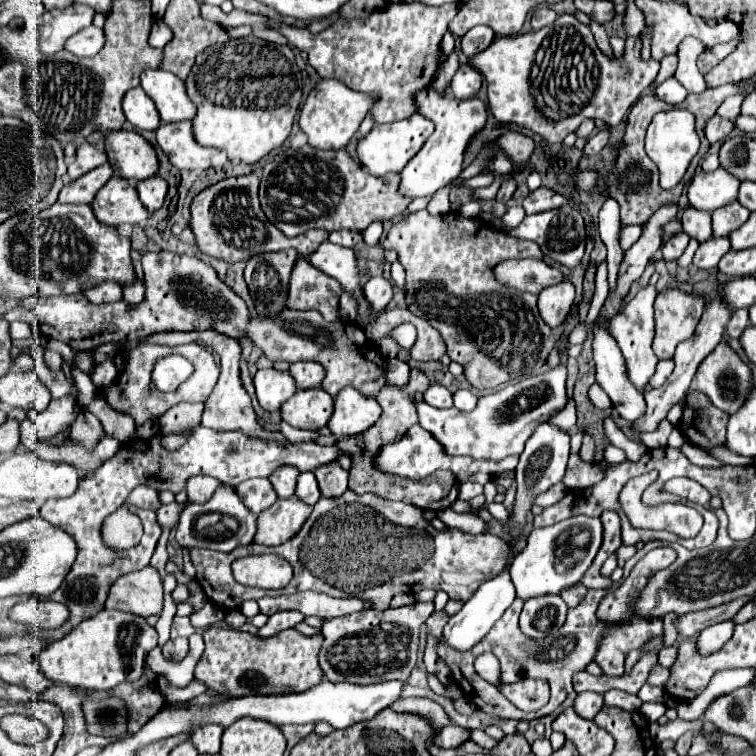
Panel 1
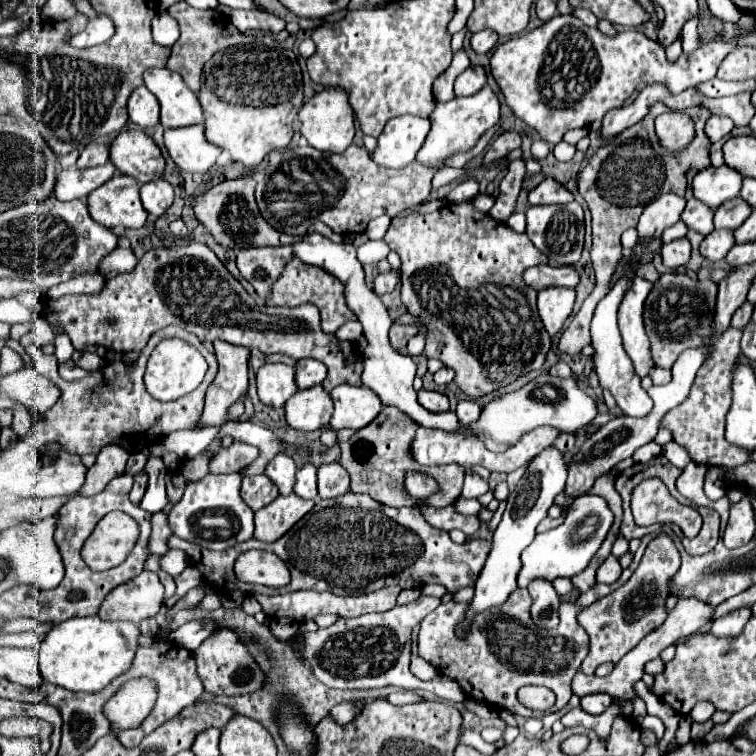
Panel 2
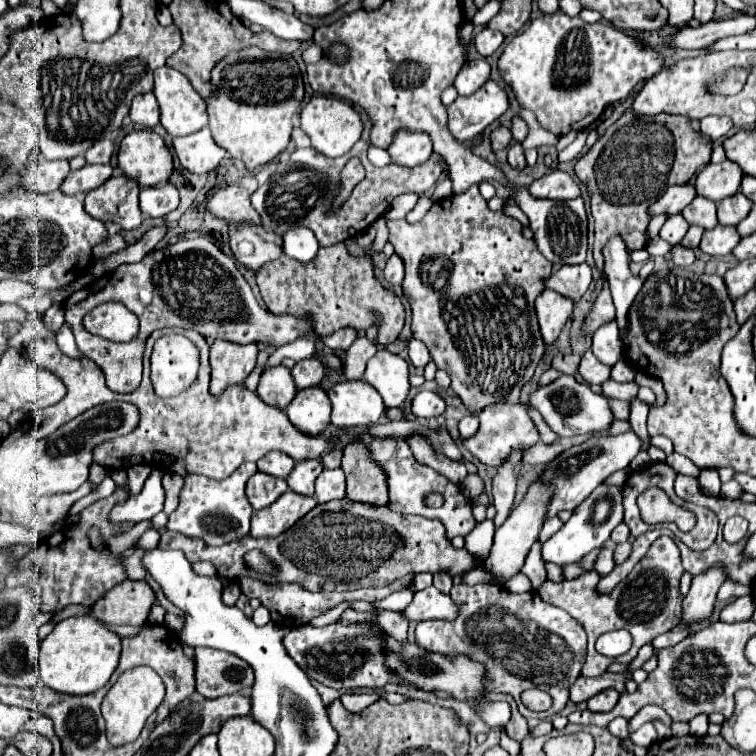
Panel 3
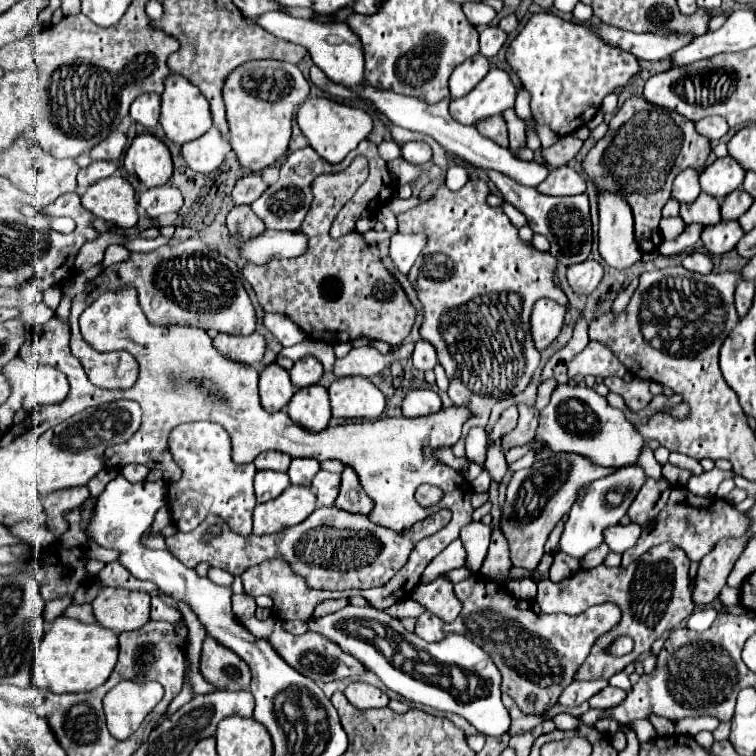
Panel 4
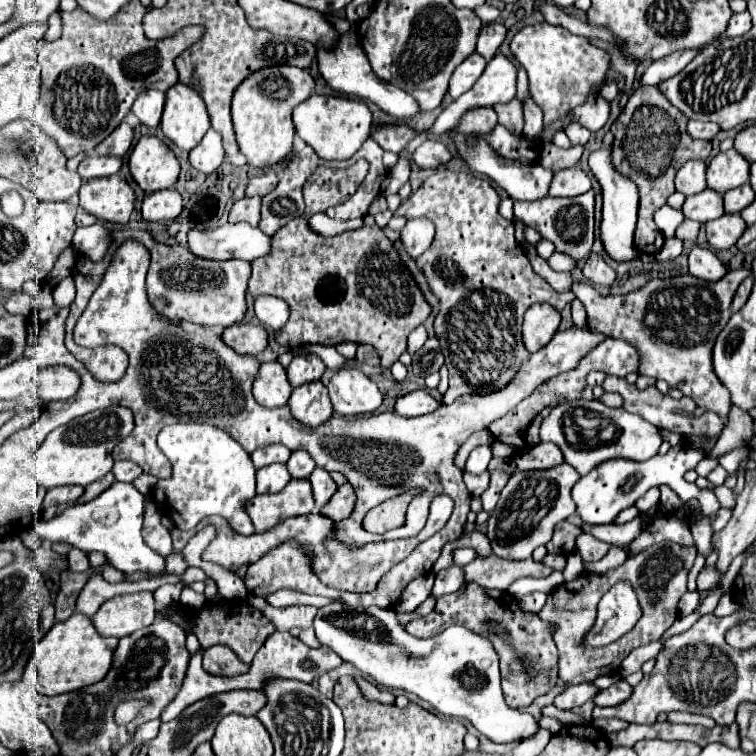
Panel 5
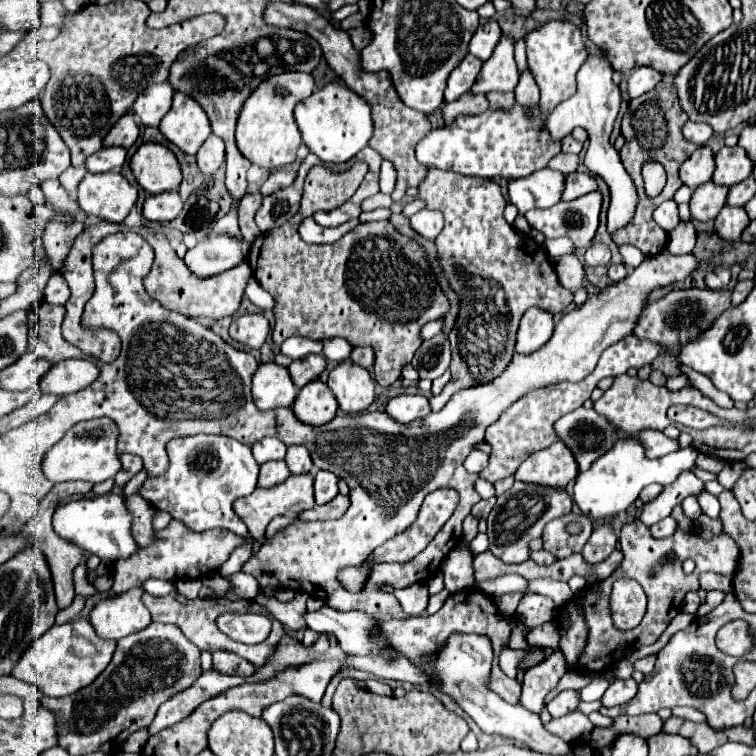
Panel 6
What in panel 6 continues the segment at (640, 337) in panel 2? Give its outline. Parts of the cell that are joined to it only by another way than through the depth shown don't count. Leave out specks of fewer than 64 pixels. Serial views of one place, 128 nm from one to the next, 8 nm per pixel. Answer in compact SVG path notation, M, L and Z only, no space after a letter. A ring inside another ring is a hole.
M600 48L598 54L588 54L588 60L582 64L578 76L576 76L576 94L568 100L560 102L554 112L548 116L546 126L553 140L561 141L573 131L573 125L582 126L588 130L590 136L590 154L586 154L586 168L592 174L598 174L606 180L610 186L610 208L608 208L608 232L614 232L622 226L626 226L632 220L632 212L636 208L636 188L632 184L632 178L624 170L620 156L616 148L610 144L610 132L612 124L620 110L620 88L612 82L612 64L608 56L604 56L604 50Z

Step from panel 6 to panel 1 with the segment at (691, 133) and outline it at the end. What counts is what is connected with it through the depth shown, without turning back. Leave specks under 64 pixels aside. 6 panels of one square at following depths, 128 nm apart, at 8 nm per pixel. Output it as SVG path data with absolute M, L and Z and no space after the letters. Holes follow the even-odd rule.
M716 114L716 116L712 116L712 118L708 120L704 132L706 132L708 142L710 142L710 144L716 144L716 142L728 138L728 134L732 132L732 128L734 128L734 124L732 124L730 120L724 120L724 118L720 118L720 116Z

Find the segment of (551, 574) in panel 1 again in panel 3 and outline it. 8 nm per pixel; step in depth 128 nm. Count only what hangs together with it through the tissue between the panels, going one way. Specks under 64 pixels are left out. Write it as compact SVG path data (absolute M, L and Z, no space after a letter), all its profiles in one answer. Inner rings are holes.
M600 484L570 516L570 520L548 540L542 544L542 558L546 562L554 562L558 566L578 562L584 554L602 548L604 542L610 538L612 530L622 522L624 508L622 508L622 486L608 486ZM521 572L516 574L516 576L512 576L512 580L508 580L508 584L504 584L504 588L508 588L510 592L516 594L522 594L532 590L529 589L529 579Z

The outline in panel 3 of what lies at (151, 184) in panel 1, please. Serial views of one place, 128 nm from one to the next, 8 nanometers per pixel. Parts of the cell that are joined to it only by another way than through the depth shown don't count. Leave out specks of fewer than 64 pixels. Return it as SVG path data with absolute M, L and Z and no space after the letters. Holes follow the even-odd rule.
M170 182L152 188L142 188L140 192L140 208L148 216L162 218L172 210L176 210L176 206L178 206L178 190Z

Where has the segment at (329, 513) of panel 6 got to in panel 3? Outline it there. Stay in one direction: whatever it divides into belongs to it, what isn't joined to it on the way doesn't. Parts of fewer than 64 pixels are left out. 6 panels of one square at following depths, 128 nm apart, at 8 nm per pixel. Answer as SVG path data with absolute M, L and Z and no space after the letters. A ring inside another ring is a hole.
M350 442L344 446L342 470L346 474L346 498L352 502L368 502L374 506L388 504L388 488L384 472L372 464L368 450Z

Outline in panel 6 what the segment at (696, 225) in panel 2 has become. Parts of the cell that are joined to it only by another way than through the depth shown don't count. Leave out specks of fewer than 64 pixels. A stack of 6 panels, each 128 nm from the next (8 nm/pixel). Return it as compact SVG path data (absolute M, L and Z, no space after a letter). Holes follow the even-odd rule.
M714 182L700 184L694 190L692 200L690 200L692 218L700 220L700 222L714 220L718 216L718 212L722 210L722 206L726 204L726 194L728 194L728 188L718 186Z

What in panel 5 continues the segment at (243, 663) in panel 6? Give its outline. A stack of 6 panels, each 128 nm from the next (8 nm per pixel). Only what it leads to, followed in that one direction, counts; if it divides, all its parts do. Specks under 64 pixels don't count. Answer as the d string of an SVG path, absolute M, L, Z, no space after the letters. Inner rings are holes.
M212 646L208 650L204 650L204 670L210 672L210 674L218 674L218 676L228 676L228 670L232 668L240 668L242 672L244 670L244 664L238 662L238 656L230 650L230 648L224 648L224 646Z

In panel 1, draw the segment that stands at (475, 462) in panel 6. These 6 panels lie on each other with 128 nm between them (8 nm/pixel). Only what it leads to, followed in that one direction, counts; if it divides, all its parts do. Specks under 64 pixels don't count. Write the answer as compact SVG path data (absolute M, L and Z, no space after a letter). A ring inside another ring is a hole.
M458 390L454 394L454 406L460 412L472 412L472 408L476 408L476 400L478 400L478 396L472 394L470 390Z

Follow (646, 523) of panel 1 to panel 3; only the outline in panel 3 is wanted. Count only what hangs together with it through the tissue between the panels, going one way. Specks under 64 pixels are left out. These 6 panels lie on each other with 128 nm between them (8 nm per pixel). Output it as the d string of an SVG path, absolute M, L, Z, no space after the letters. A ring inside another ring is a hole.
M648 488L640 498L638 498L640 514L648 524L658 524L658 522L674 522L682 532L688 532L694 528L694 514L688 510L674 506L670 498L662 490Z

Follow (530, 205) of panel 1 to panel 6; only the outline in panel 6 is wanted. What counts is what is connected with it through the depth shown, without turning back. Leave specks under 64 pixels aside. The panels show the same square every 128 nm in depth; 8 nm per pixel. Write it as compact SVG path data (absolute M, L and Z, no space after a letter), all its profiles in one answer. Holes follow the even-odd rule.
M568 174L566 176L566 188L564 188L564 200L576 200L588 192L594 192L598 188L596 180L590 174Z

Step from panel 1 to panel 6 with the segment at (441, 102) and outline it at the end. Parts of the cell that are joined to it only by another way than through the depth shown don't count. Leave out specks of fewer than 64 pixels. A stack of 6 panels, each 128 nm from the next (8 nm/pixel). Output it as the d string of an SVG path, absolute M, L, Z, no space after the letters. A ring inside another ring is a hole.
M502 34L490 60L482 64L482 70L470 92L474 94L488 94L492 90L512 92L516 84L518 84L518 68L514 60L514 40L512 36Z

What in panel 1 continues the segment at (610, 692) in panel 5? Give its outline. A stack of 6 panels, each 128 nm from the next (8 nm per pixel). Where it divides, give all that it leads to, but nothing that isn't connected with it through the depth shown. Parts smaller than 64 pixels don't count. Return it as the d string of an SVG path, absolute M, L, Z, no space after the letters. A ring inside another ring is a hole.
M582 692L582 694L578 694L578 698L574 702L574 710L582 718L588 718L588 720L592 720L600 712L602 706L604 706L604 696L598 692Z

